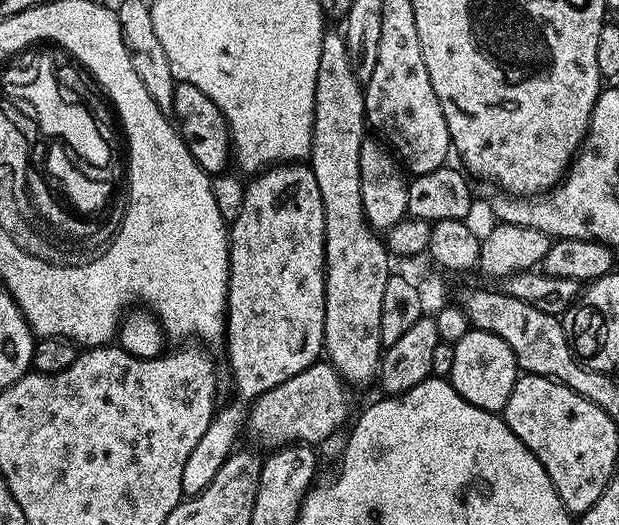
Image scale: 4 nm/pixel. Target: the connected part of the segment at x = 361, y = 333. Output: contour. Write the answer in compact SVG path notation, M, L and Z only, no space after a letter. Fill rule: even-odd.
M328 30L322 39L320 70L316 70L314 129L308 166L320 186L326 231L326 301L324 302L324 356L347 385L375 379L382 362L380 301L392 274L392 256L383 237L366 221L364 194L360 194L360 146L368 139L366 94L352 74L348 46L341 31Z

